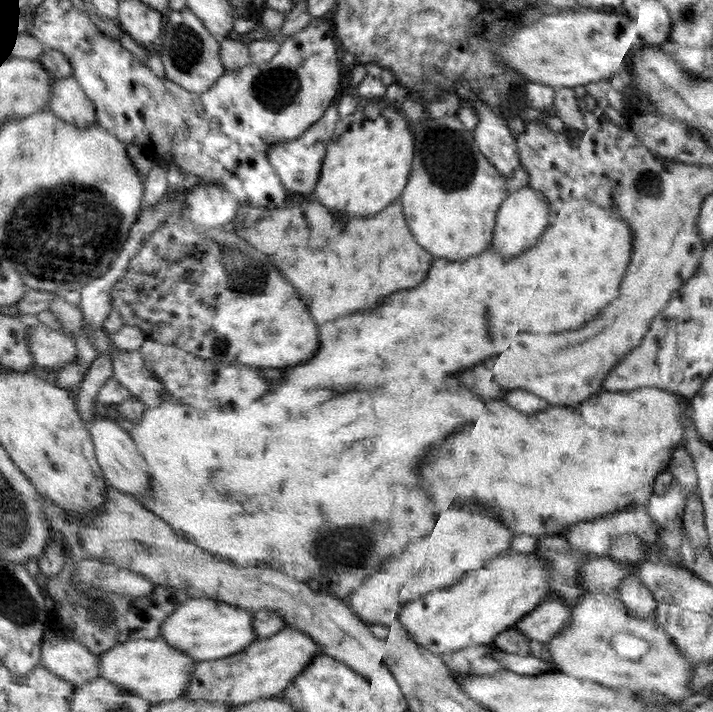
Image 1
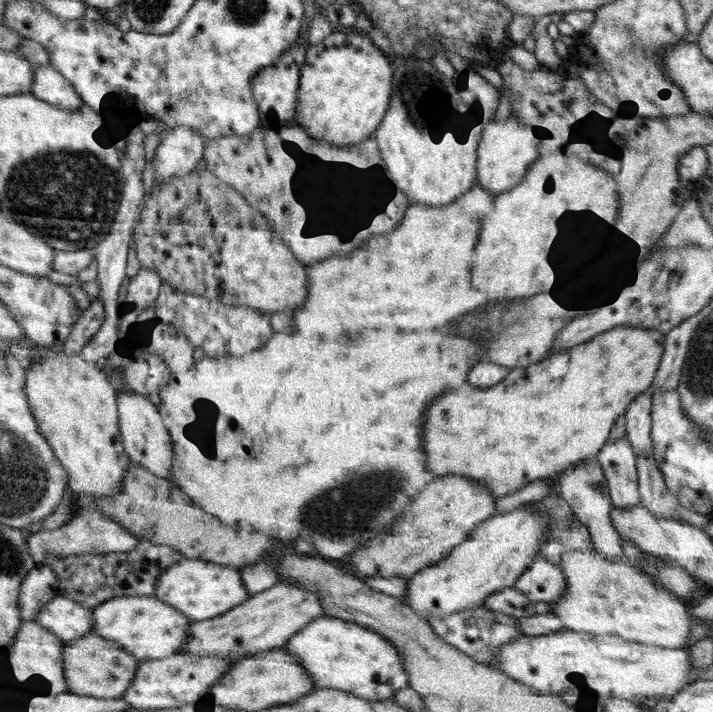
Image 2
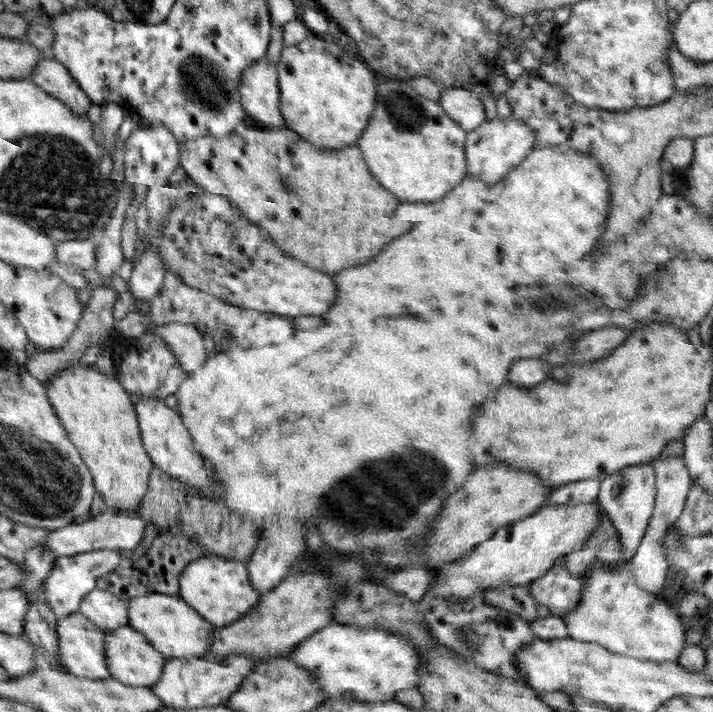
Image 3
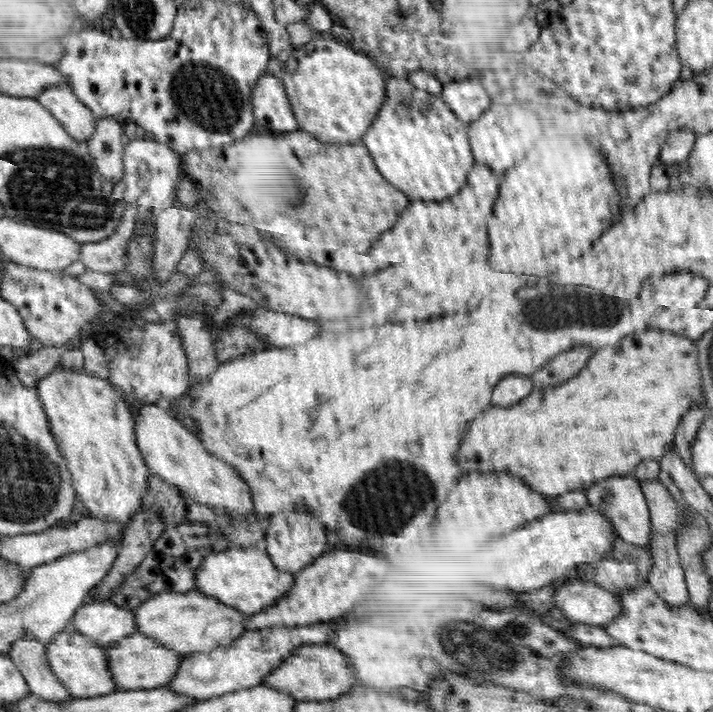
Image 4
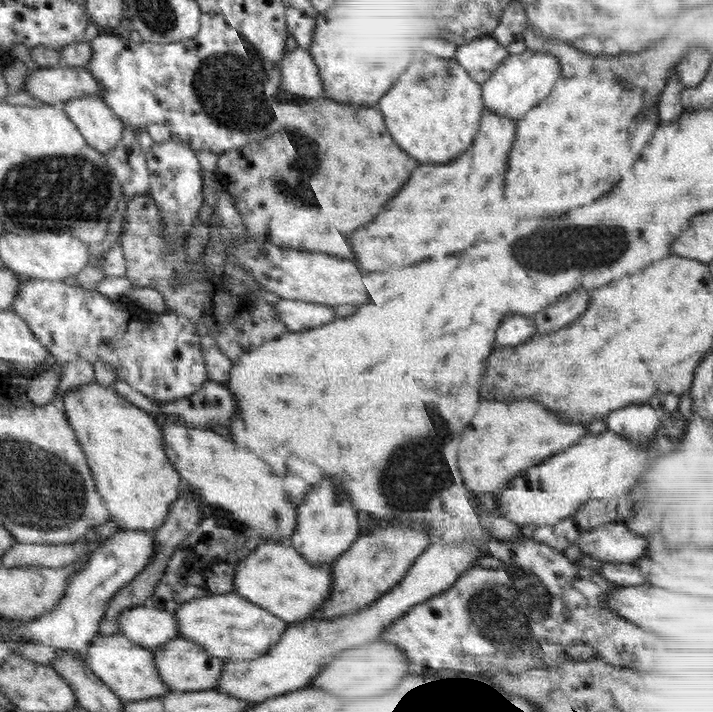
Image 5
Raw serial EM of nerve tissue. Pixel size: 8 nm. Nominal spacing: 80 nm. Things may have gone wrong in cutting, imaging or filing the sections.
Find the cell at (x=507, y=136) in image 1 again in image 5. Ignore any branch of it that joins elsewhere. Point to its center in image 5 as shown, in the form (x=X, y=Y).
(x=480, y=59)

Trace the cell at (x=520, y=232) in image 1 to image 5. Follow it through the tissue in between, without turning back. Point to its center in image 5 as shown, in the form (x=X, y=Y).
(x=520, y=83)

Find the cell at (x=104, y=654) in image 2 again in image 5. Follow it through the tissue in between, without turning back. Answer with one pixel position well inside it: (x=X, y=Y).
(x=184, y=666)

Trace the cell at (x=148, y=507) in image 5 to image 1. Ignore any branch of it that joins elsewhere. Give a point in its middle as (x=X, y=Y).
(x=36, y=423)

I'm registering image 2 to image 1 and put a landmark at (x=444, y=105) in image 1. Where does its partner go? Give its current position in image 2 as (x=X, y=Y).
(x=416, y=45)

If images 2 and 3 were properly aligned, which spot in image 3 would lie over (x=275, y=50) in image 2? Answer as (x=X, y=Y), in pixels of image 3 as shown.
(x=248, y=49)

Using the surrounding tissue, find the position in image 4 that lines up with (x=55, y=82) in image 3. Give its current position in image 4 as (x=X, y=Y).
(x=53, y=99)

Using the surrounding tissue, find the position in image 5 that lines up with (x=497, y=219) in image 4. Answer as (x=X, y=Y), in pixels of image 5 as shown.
(x=505, y=173)

